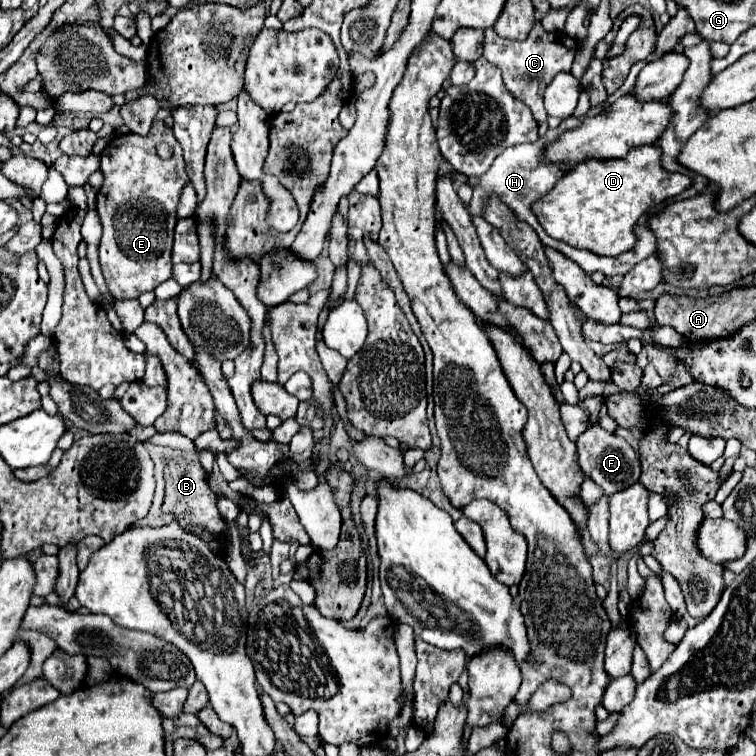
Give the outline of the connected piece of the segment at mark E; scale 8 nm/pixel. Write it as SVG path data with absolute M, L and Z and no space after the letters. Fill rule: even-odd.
M154 121L148 135L140 137L134 133L116 135L100 155L100 171L104 173L104 183L96 195L96 209L102 221L102 241L100 241L100 265L104 271L106 285L116 299L136 299L144 291L152 291L156 285L164 283L172 275L170 263L170 247L174 241L174 225L176 225L176 205L182 189L190 181L186 175L182 149L174 139L170 127L164 121ZM168 143L174 149L174 155L168 161L162 161L156 155L156 145Z

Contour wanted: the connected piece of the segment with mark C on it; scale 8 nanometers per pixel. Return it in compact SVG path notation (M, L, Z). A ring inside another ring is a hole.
M538 21L534 25L534 29L530 31L526 41L512 41L512 39L502 39L494 29L484 31L484 49L482 55L496 67L502 69L502 79L504 85L510 93L514 93L516 99L522 99L522 103L526 103L532 109L532 115L538 123L546 121L546 109L542 103L544 97L544 89L546 85L554 79L554 75L562 73L562 71L570 71L574 55L578 49L578 41L568 37L566 33L562 35L562 31L546 31Z

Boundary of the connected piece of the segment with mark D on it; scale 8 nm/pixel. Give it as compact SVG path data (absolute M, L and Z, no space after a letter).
M642 145L630 149L624 159L588 159L578 163L532 205L532 211L552 239L576 249L588 249L596 255L620 255L634 247L632 229L638 217L690 185L690 177L668 173L660 167L660 151L656 145Z

